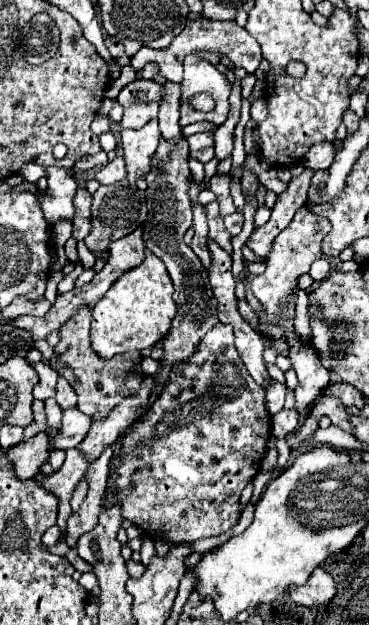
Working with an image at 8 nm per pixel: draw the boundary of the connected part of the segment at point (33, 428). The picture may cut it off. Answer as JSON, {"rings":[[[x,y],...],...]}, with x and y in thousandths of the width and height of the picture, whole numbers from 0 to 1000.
{"rings":[[[92,642],[92,674],[65,683],[65,702],[92,699],[108,690],[125,690],[125,661],[119,661],[119,645],[114,642]]]}

